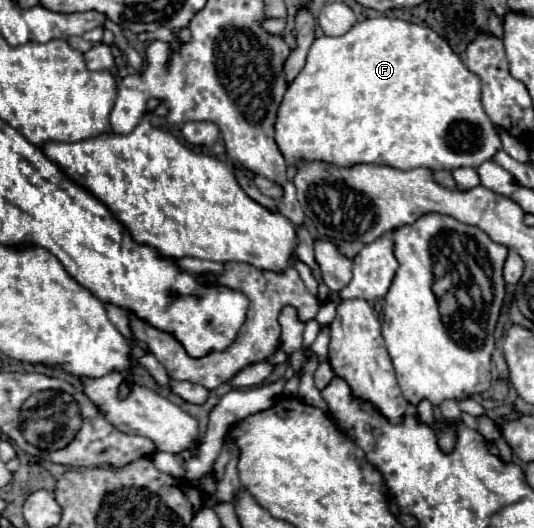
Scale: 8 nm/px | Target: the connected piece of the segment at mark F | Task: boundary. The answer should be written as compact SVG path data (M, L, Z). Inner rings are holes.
M378 16L356 22L344 36L314 40L304 70L288 86L278 110L276 144L290 164L324 160L336 166L378 162L400 170L478 168L480 158L492 160L502 144L492 124L480 126L476 118L466 122L464 108L482 108L480 78L464 66L448 42L428 26Z

